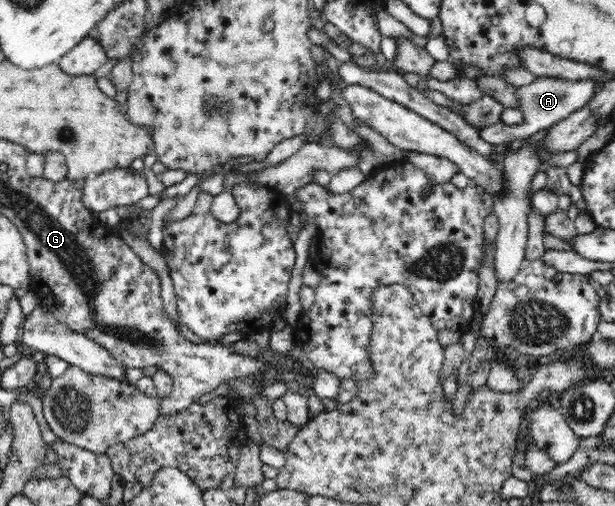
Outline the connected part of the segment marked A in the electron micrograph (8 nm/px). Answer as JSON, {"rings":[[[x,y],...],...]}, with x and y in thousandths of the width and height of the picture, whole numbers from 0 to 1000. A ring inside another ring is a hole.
{"rings":[[[870,150],[870,158],[857,170],[837,172],[837,188],[844,196],[844,215],[852,243],[824,247],[816,237],[805,247],[779,255],[779,269],[798,285],[826,285],[834,277],[860,273],[876,257],[893,255],[902,243],[922,233],[937,217],[954,209],[967,186],[967,158],[915,158],[894,150]]]}

